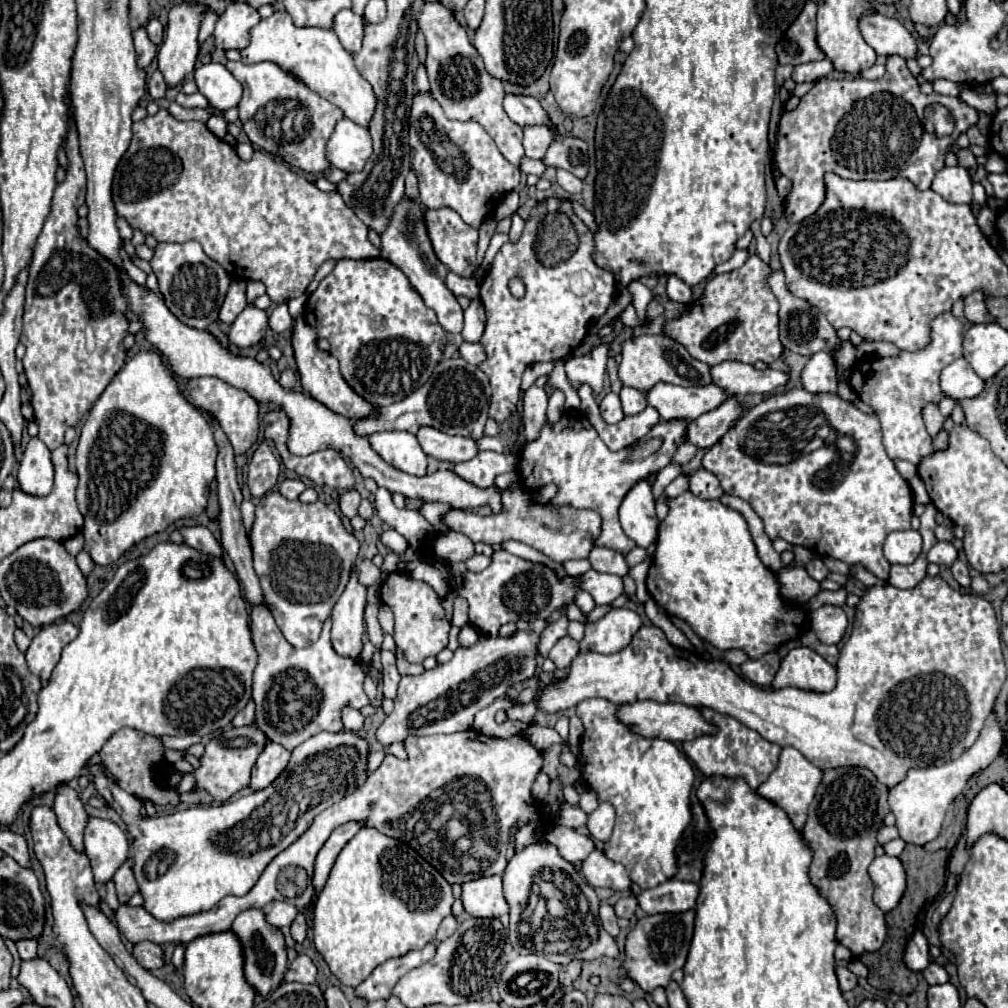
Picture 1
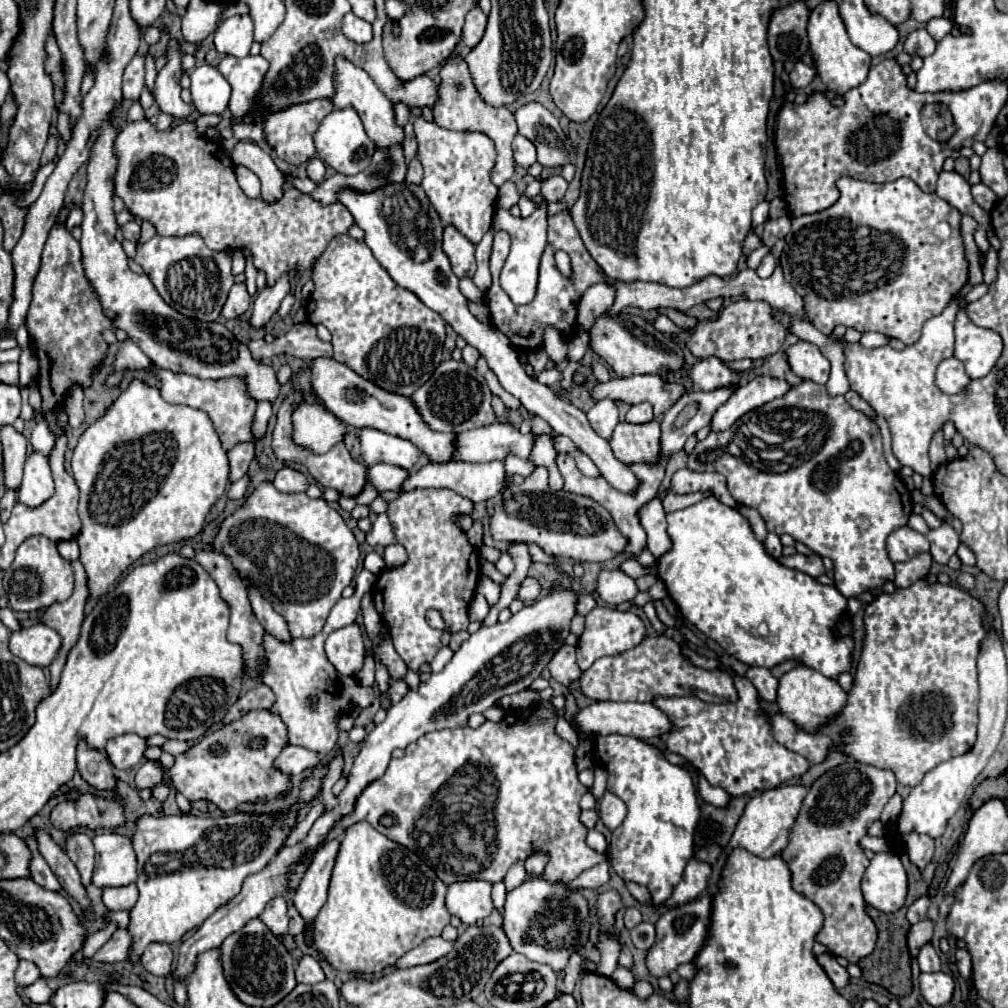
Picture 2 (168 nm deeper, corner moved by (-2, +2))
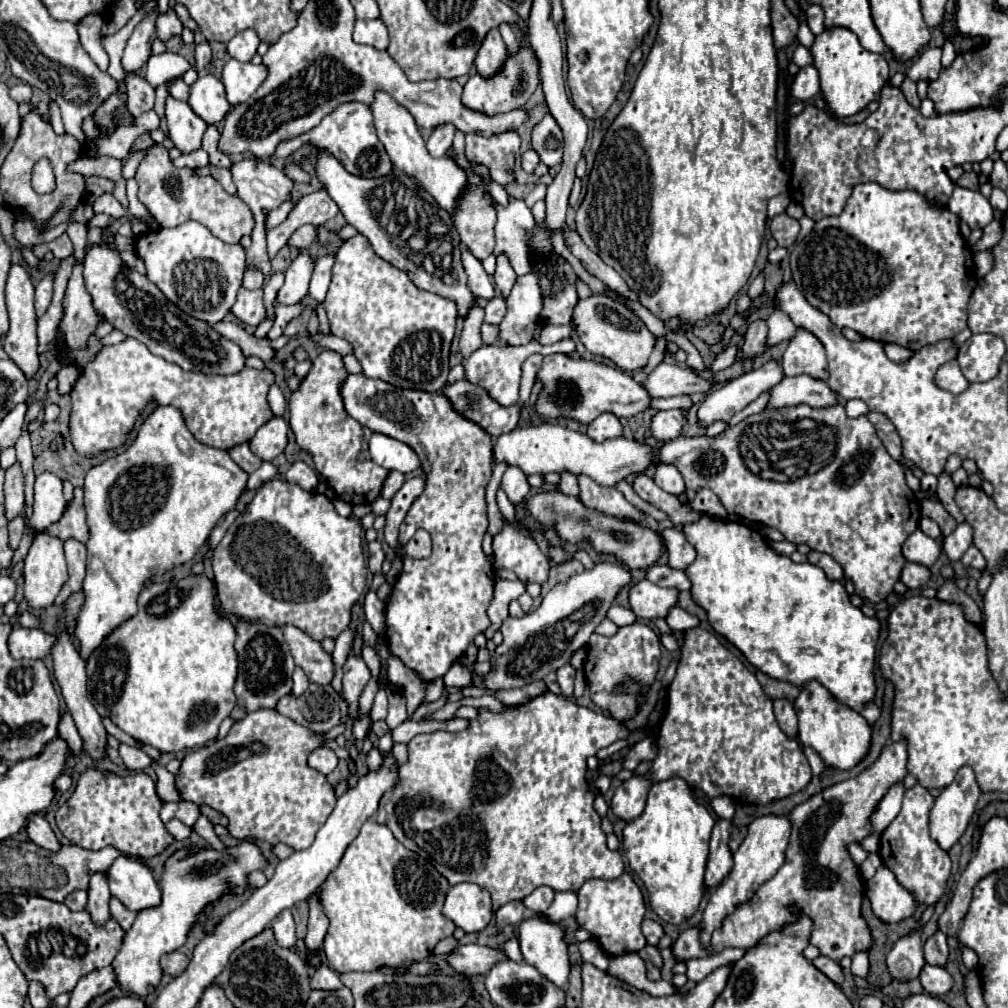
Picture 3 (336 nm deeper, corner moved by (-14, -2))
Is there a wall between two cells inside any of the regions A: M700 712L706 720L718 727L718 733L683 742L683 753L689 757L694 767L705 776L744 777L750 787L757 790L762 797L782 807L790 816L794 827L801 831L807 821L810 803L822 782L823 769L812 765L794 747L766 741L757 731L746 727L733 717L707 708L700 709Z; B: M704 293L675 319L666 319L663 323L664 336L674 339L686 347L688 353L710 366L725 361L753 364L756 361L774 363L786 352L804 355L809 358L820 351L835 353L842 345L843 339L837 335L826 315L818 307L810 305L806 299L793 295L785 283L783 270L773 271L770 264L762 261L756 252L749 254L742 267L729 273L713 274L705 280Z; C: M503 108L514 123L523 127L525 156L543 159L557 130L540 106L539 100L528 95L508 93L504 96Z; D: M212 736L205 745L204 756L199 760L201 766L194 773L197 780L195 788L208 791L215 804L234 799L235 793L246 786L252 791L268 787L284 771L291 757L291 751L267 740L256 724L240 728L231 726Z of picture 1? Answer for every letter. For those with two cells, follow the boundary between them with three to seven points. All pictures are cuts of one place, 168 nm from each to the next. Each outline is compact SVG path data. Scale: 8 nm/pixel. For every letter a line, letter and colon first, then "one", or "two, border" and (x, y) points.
A: two, border (783, 746), (775, 766), (757, 789)
B: two, border (773, 271), (767, 278), (767, 282), (778, 303), (778, 337), (784, 351)
C: two, border (523, 128), (526, 124), (530, 123), (548, 123), (554, 128)
D: two, border (267, 740), (250, 770), (249, 785)

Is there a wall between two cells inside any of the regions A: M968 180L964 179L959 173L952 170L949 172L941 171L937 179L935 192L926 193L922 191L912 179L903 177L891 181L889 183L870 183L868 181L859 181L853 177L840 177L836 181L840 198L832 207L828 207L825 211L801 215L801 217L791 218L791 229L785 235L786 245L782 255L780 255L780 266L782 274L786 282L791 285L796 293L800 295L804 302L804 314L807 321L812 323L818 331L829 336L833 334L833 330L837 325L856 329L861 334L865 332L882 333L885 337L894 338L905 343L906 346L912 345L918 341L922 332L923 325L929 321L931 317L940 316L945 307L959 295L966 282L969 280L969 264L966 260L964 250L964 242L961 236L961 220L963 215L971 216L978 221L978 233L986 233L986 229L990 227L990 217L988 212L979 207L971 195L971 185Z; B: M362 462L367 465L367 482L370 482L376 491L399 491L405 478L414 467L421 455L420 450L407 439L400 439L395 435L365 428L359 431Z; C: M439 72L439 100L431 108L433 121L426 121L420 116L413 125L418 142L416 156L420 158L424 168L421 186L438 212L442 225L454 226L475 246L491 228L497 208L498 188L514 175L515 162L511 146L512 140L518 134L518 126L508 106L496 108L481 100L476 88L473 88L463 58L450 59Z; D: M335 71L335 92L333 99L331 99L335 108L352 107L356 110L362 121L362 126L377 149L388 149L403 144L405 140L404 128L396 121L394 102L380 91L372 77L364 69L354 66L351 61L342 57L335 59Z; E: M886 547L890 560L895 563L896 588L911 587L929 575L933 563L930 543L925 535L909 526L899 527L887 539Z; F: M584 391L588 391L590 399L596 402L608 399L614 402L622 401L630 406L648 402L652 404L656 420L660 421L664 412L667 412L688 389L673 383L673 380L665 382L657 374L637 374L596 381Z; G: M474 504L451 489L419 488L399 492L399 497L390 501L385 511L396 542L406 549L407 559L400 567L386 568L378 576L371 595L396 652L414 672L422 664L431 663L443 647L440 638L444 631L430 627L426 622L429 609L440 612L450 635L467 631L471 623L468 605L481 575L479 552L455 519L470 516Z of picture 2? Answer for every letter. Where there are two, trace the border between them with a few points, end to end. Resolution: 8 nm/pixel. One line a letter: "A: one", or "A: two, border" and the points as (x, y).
A: two, border (934, 192), (948, 203), (962, 215)
B: two, border (368, 467), (371, 464), (384, 463), (400, 466), (409, 471)
C: two, border (433, 121), (451, 130), (482, 132), (492, 142), (495, 160), (489, 179), (497, 188)
D: one
E: two, border (928, 552), (920, 552), (908, 560), (898, 561), (895, 564)
F: one
G: one

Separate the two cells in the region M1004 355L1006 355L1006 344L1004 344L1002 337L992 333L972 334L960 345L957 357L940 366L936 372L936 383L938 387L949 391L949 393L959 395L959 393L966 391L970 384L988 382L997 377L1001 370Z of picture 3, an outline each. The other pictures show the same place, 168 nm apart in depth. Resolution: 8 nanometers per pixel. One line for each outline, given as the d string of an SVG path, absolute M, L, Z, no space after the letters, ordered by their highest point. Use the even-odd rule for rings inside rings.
M992 333L972 334L955 358L970 384L988 382L1000 373L1006 344Z
M956 359L941 365L938 372L936 372L935 380L938 387L954 395L963 393L963 391L966 391L970 386L970 381L968 381L964 373L962 373L960 364L958 364Z

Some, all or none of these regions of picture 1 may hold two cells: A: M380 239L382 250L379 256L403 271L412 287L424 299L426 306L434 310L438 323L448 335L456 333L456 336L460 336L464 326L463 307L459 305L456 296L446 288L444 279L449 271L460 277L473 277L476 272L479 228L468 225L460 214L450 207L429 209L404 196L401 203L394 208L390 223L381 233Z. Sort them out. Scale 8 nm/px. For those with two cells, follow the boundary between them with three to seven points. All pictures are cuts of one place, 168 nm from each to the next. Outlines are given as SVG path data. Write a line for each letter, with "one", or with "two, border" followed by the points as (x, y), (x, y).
A: two, border (425, 208), (422, 212), (422, 222), (425, 226), (430, 245), (435, 256), (449, 270)

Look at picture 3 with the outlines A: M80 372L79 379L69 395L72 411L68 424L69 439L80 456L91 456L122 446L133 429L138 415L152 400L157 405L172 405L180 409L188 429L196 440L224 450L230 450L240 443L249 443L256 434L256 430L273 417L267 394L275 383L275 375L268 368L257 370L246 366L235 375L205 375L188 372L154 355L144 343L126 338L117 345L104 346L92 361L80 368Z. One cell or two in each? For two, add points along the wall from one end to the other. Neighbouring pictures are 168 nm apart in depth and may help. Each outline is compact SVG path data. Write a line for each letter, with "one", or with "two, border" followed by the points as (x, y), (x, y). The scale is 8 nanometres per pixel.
A: one

